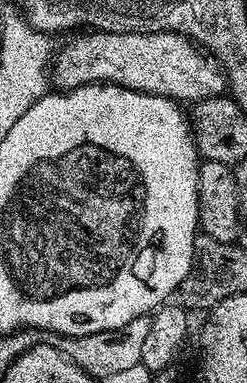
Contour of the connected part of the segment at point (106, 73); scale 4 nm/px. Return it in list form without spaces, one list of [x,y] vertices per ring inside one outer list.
[[[82,31],[71,37],[74,38],[63,49],[61,46],[57,50],[52,65],[52,81],[59,90],[105,83],[157,97],[171,97],[179,103],[203,101],[227,92],[228,82],[222,64],[202,46],[179,33]]]

